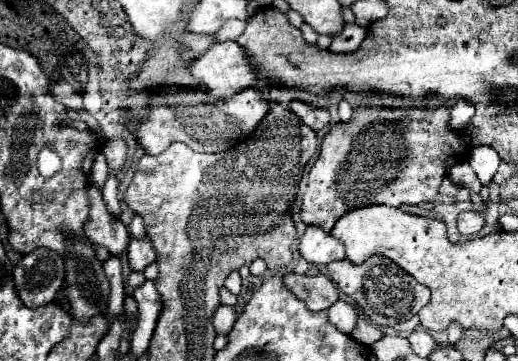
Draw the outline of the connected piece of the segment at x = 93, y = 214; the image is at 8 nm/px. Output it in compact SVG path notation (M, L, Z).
M95 186L89 188L89 196L91 196L89 218L93 218L93 222L89 222L89 238L105 246L113 256L121 256L123 252L127 252L129 240L131 240L125 224L121 220L115 220L107 212L103 196Z

